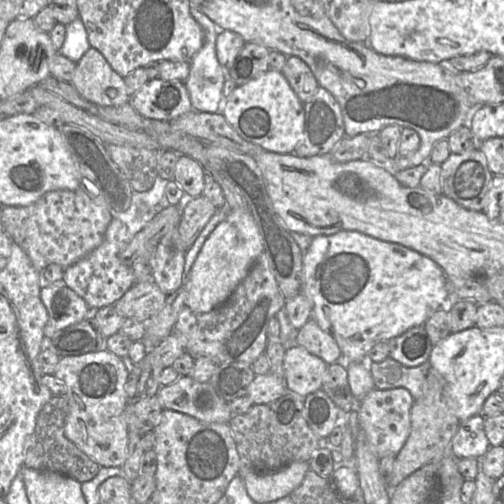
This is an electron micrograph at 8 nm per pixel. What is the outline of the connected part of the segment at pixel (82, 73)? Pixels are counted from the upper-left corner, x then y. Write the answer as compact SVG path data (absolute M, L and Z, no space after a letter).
M92 47L77 62L69 83L83 99L95 105L121 106L131 100L124 78Z

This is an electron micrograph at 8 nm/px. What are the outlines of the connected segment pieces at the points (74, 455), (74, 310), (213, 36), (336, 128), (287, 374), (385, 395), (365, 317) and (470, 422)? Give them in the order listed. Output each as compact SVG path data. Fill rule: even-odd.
M52 395L44 404L37 415L35 429L25 443L24 466L35 470L56 472L80 483L86 482L96 476L100 466L65 436L67 413L68 401L65 396Z
M63 280L43 286L40 297L48 312L48 320L44 327L44 335L47 338L88 318L93 312L85 300Z
M194 7L190 8L190 14L204 32L203 46L189 62L189 75L184 81L192 110L221 113L221 106L224 102L222 88L226 80L226 71L216 57L215 46L219 28Z
M318 87L311 99L304 103L304 132L294 154L300 158L330 154L344 136L338 102L327 90Z
M289 347L284 355L284 381L288 392L306 397L322 387L328 364L304 347Z
M405 388L371 390L357 404L355 410L360 429L370 442L375 454L380 458L396 456L405 444L410 432L410 413L414 403L411 393Z
M341 231L334 235L315 236L310 247L303 256L303 281L301 292L312 304L312 318L319 327L329 333L337 342L343 360L347 362L366 361L367 352L380 341L389 341L407 330L424 326L429 317L449 302L448 280L442 268L432 259L398 243L386 242L357 231Z
M482 414L471 416L461 422L450 443L450 453L456 458L483 457L491 447L484 429Z

